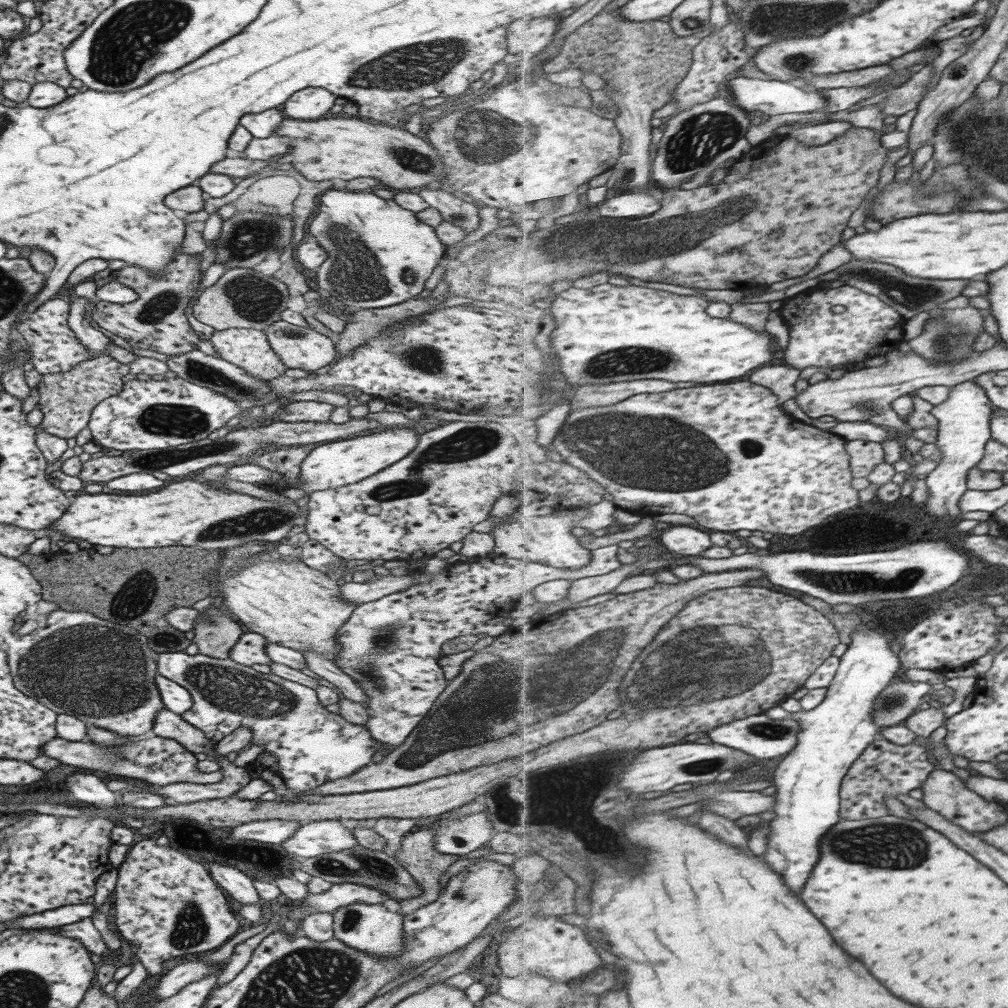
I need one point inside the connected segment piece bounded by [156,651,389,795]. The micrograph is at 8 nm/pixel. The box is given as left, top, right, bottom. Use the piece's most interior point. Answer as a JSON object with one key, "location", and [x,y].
{"location":[312,745]}

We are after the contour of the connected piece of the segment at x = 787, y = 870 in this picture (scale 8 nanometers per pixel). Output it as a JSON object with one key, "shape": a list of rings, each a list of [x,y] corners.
{"shape":[[[861,623],[853,634],[847,650],[840,656],[841,662],[834,681],[828,686],[825,700],[815,709],[799,712],[787,712],[780,705],[775,705],[765,714],[774,719],[793,719],[800,722],[802,731],[798,734],[798,743],[795,748],[778,764],[774,772],[775,797],[778,798],[773,812],[776,816],[769,822],[767,832],[770,834],[770,846],[763,854],[763,858],[782,874],[795,894],[803,890],[807,884],[811,871],[822,857],[820,849],[822,836],[842,820],[842,782],[847,777],[851,766],[858,761],[862,754],[879,738],[882,738],[880,728],[874,719],[876,700],[890,685],[895,677],[903,671],[902,658],[899,653],[893,652],[889,640]]]}

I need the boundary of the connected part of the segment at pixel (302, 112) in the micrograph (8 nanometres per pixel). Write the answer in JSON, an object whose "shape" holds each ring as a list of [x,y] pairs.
{"shape":[[[303,88],[283,104],[283,112],[295,120],[312,121],[323,118],[333,106],[336,96],[323,88]]]}

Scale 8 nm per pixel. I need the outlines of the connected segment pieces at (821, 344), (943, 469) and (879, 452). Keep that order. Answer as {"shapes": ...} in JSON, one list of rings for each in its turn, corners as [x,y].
{"shapes":[[[[841,286],[830,290],[817,289],[807,291],[797,298],[787,299],[779,311],[785,325],[789,328],[788,347],[785,351],[785,361],[799,370],[809,366],[844,366],[850,362],[866,361],[874,356],[887,356],[889,352],[898,350],[904,341],[903,326],[905,318],[893,306],[883,302],[879,296],[867,294],[853,286]]],[[[969,380],[951,387],[950,398],[933,406],[930,413],[938,420],[939,427],[937,446],[944,456],[925,479],[930,488],[926,510],[931,510],[935,516],[964,514],[960,509],[960,500],[969,489],[969,471],[986,457],[986,444],[992,439],[993,405],[986,390],[974,380]]],[[[856,439],[847,441],[845,450],[851,455],[855,478],[868,478],[877,466],[886,462],[886,450],[882,443]]]]}

